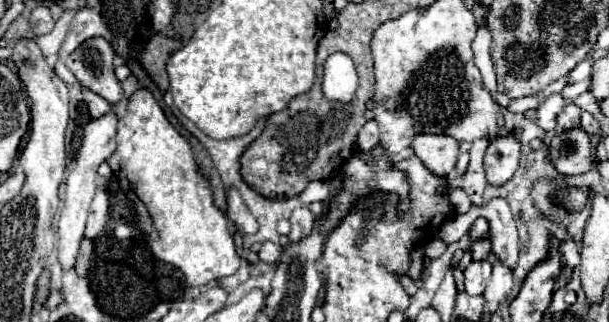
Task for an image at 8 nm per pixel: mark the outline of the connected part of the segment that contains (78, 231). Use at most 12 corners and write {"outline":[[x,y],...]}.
{"outline":[[118,116],[84,126],[67,166],[58,258],[72,268],[98,186],[96,168],[116,150]]}

